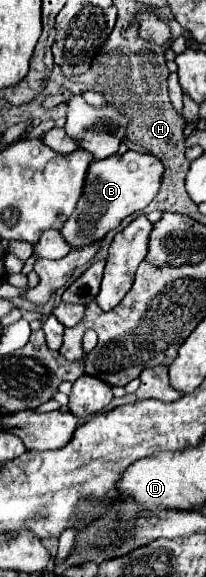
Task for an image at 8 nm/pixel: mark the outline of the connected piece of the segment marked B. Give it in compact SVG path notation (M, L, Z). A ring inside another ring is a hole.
M127 150L121 156L113 154L109 158L95 160L87 168L83 196L79 198L75 212L65 220L61 236L71 246L71 250L79 250L103 240L107 232L115 230L133 212L141 212L155 198L161 176L163 164L159 164L159 160L147 152Z

